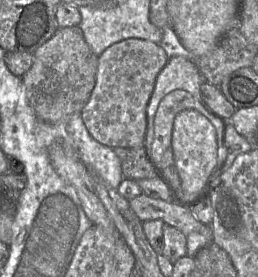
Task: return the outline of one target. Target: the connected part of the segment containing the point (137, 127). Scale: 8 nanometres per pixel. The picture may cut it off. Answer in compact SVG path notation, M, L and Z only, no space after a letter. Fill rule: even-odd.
M129 38L117 42L98 56L96 82L81 111L90 135L111 149L142 149L146 137L147 105L156 78L168 62L163 48L149 40Z

